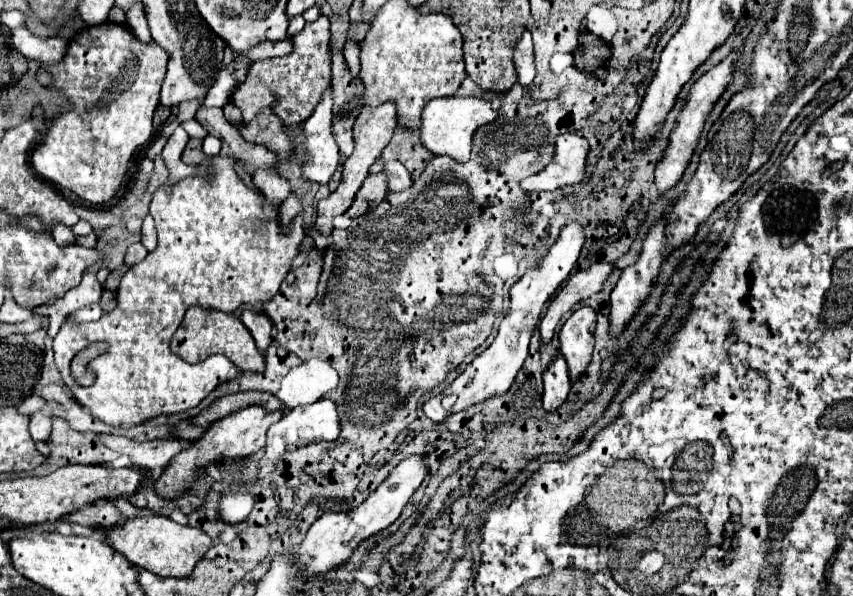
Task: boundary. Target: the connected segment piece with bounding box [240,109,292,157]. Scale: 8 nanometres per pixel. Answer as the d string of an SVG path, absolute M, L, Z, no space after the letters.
M270 109L260 113L260 117L256 117L256 121L252 121L250 125L244 125L240 129L240 133L246 141L264 145L266 149L270 149L282 157L286 157L288 151L292 149L292 141L286 137L284 125L280 125L280 119L276 115L272 115Z

